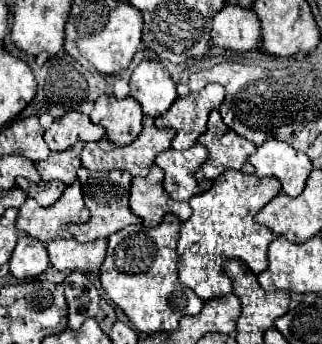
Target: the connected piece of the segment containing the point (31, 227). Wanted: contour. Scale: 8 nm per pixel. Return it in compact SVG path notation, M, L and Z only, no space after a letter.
M79 181L69 185L59 201L51 207L39 207L35 199L27 199L19 207L17 229L25 231L31 237L37 237L43 243L49 243L55 237L71 237L67 227L71 223L85 223L89 219L89 211L83 203L83 191Z

